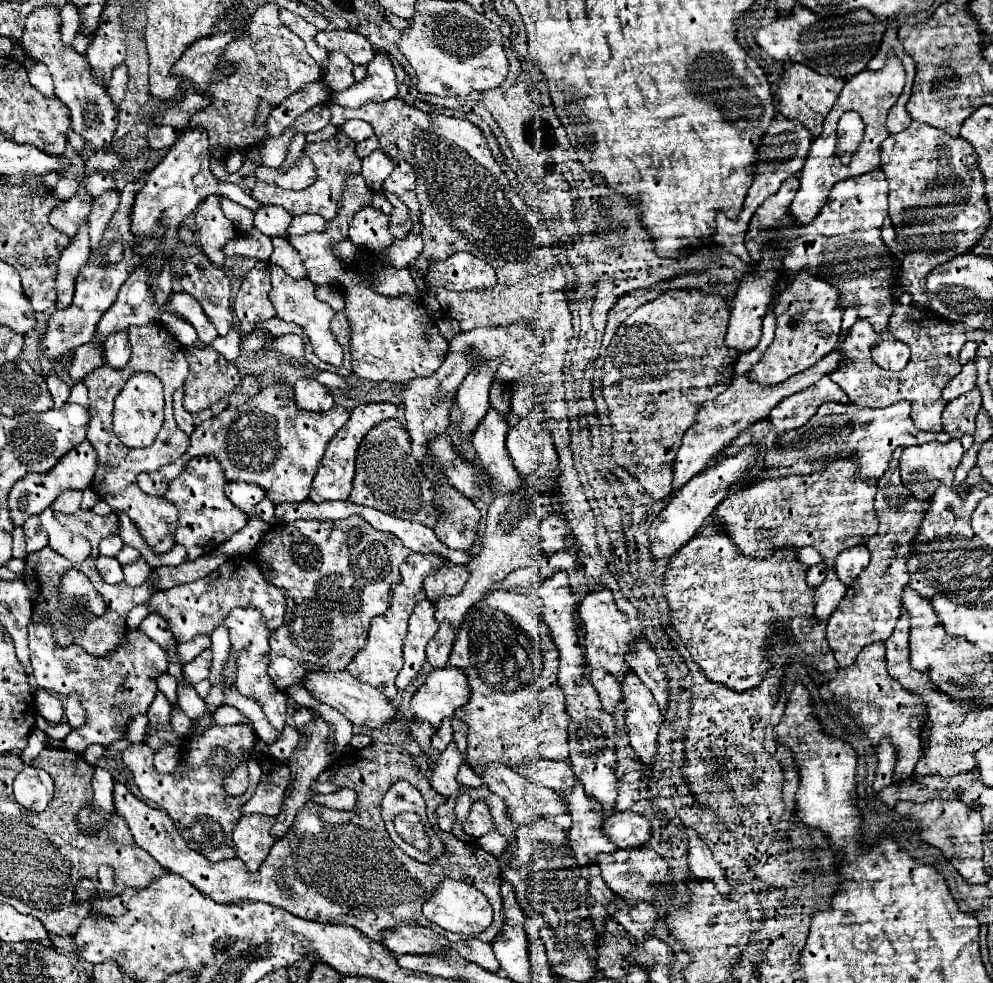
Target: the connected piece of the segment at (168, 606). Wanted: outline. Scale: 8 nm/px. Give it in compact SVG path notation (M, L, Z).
M242 555L228 559L204 579L154 593L148 603L148 613L162 615L168 621L174 639L178 643L186 643L194 635L210 635L214 627L236 607L260 609L270 631L282 625L282 617L286 609L284 595L264 579L256 563L252 563L248 557Z

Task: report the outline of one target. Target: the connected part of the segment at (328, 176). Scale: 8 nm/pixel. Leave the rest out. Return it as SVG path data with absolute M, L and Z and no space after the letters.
M338 129L338 133L322 143L308 143L304 147L304 153L312 159L314 167L316 167L316 183L302 189L302 191L286 191L282 187L276 185L268 185L268 183L256 183L254 191L250 191L250 195L254 195L254 199L262 205L280 205L284 207L290 215L302 215L302 213L318 213L324 219L334 219L338 205L340 205L340 193L344 189L344 175L346 171L354 171L360 173L360 157L354 151L354 145L348 143L348 137Z

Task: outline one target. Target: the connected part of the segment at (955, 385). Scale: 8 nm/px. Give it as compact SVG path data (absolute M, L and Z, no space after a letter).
M970 361L970 363L966 363L966 365L962 367L962 371L948 383L948 387L944 389L944 395L942 395L942 397L944 397L946 401L952 401L952 399L956 399L956 397L972 391L974 387L976 387L976 365L974 365L974 361Z

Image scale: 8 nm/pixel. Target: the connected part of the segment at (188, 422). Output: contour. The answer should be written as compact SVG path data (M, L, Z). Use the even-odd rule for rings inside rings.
M178 389L174 395L174 419L176 419L178 427L190 435L194 431L194 423L192 423L192 415L182 407L182 397L184 397L184 393L182 393L182 389Z

